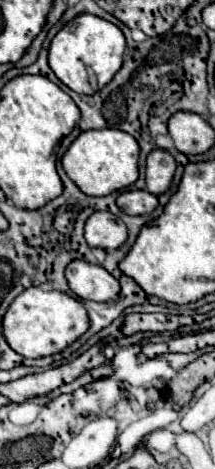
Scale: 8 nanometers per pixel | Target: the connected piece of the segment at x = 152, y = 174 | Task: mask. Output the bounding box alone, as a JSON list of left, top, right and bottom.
[147,151,175,195]

